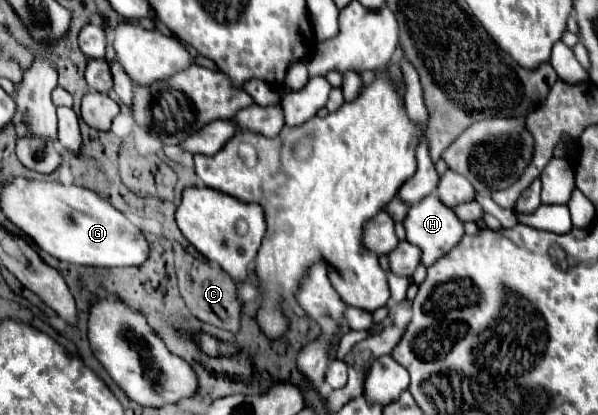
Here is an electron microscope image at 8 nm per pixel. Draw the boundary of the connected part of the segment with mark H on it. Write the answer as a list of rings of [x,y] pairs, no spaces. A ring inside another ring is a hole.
[[[428,195],[424,197],[424,201],[410,205],[408,215],[404,219],[404,227],[406,227],[406,241],[422,249],[424,265],[436,263],[440,257],[444,257],[444,253],[448,253],[464,237],[464,223],[460,221],[460,217],[456,217],[454,209],[446,207],[436,195]]]

